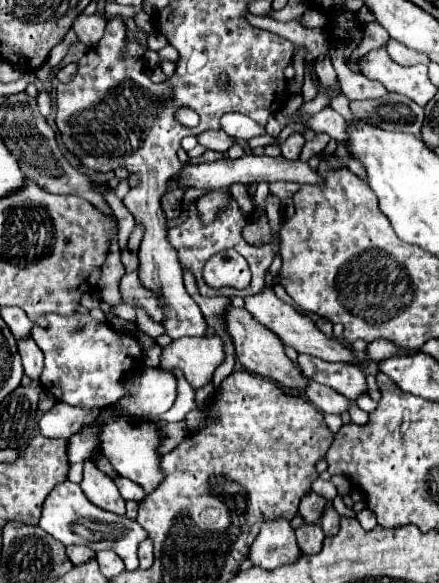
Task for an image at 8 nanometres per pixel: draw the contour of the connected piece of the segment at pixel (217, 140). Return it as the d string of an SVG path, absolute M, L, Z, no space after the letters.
M208 130L208 132L202 132L202 134L198 136L198 142L200 142L204 148L226 152L226 150L234 144L234 138L230 138L224 130Z

